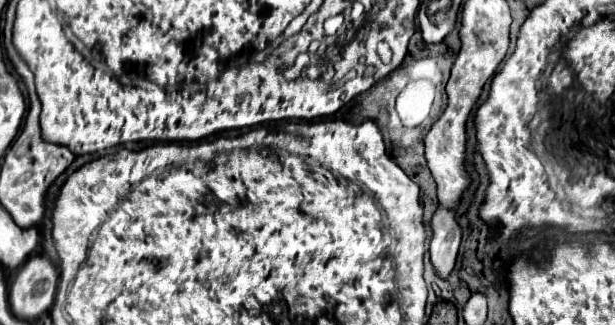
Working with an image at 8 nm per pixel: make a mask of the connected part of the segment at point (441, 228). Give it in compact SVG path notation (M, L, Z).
M437 207L437 211L427 221L431 239L429 239L429 255L431 263L439 277L447 279L457 257L457 249L461 243L461 227L455 221L451 209Z

